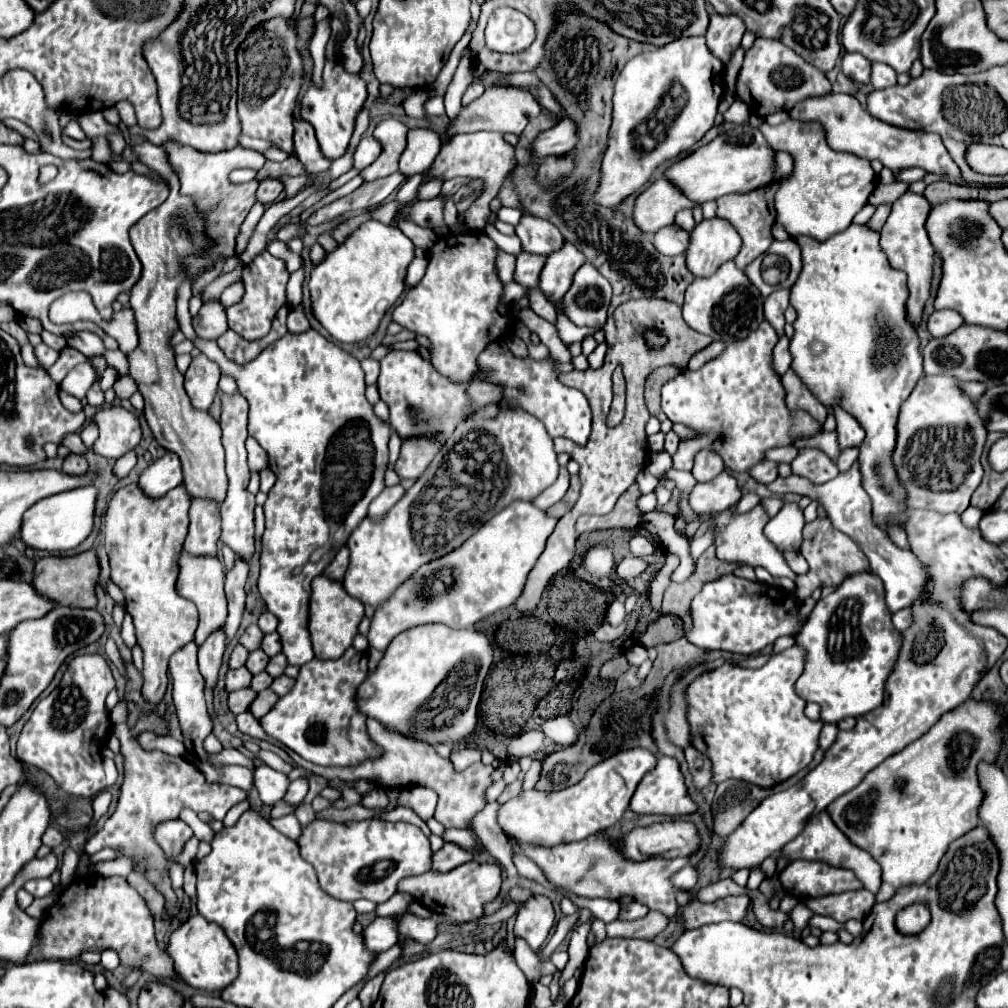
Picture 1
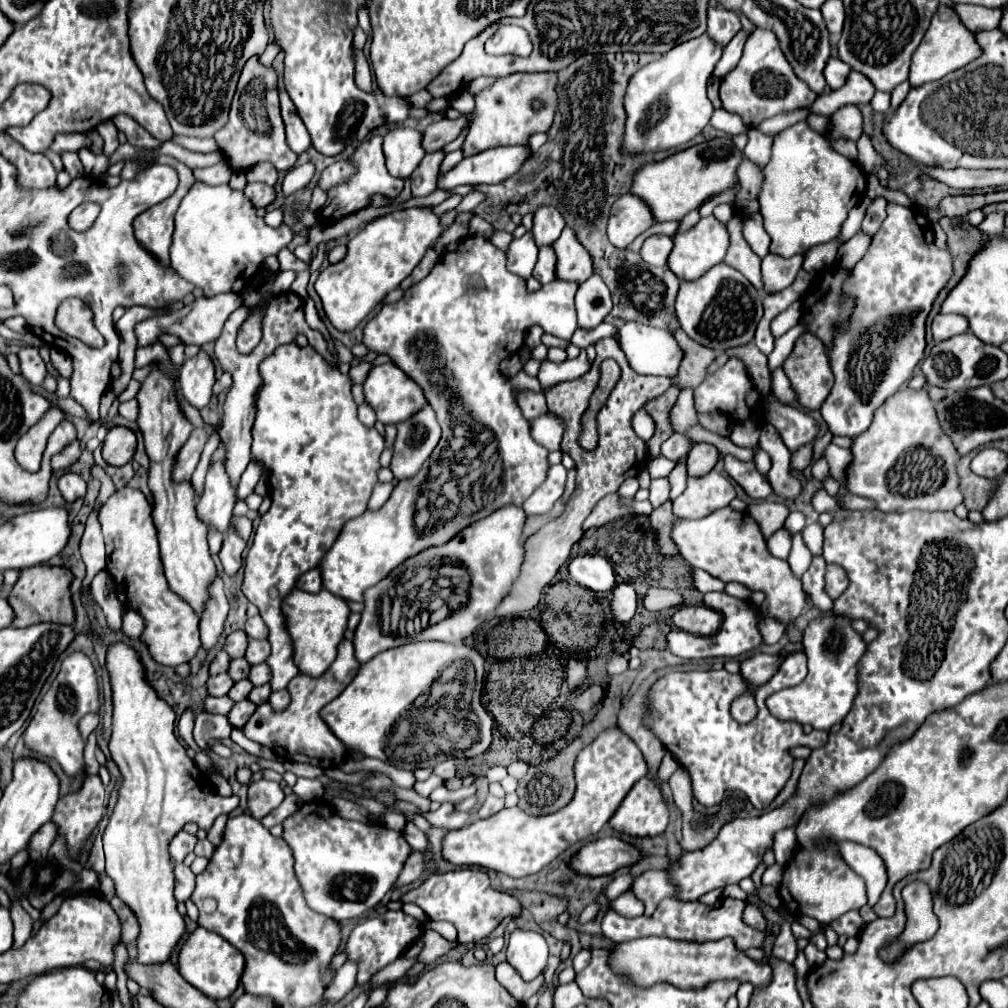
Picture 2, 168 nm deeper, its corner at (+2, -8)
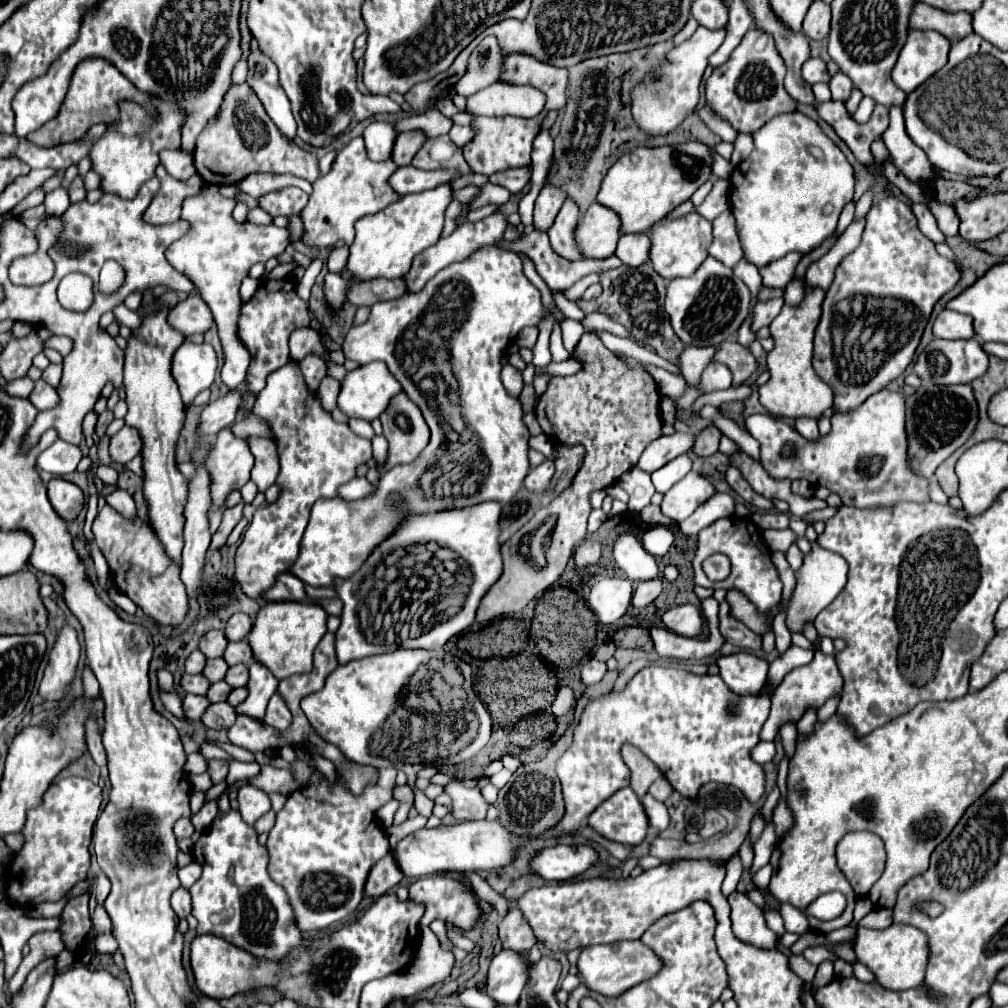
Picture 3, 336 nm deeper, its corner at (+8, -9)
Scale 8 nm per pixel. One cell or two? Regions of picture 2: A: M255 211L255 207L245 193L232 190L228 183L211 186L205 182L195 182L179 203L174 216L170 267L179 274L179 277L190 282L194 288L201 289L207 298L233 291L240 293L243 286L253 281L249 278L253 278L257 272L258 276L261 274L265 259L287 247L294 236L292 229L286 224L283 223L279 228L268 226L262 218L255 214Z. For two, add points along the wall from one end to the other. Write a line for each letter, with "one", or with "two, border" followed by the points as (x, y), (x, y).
A: one

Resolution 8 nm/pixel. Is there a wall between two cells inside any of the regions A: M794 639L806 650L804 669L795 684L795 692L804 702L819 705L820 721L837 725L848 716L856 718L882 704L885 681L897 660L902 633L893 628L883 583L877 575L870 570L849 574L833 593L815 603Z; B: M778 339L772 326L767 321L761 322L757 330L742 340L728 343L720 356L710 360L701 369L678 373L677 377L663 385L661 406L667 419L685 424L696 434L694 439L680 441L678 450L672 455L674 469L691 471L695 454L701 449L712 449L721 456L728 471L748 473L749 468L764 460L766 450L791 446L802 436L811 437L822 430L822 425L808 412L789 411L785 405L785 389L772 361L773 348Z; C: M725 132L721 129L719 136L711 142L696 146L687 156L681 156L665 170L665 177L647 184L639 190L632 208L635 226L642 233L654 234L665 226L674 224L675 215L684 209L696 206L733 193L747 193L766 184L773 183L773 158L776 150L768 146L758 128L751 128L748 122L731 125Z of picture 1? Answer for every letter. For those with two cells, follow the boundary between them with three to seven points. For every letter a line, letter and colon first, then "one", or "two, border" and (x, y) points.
A: one
B: one
C: two, border (665, 176), (681, 192), (697, 205)

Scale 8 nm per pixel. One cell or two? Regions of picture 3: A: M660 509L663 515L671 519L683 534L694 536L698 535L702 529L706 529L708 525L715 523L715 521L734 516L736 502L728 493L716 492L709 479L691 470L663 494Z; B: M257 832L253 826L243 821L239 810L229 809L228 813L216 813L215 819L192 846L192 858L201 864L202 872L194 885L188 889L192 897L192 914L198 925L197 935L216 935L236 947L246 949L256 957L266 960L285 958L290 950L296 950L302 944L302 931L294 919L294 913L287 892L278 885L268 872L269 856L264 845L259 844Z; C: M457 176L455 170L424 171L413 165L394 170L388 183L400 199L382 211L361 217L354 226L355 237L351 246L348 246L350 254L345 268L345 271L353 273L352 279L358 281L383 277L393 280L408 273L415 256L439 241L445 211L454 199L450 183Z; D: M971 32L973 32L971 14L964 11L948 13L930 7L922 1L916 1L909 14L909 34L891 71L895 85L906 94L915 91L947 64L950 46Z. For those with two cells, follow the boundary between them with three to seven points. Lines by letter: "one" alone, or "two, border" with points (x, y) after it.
A: two, border (716, 492), (696, 508), (676, 524)
B: one
C: two, border (449, 183), (444, 182), (427, 190), (420, 190), (400, 197)
D: two, border (909, 30), (935, 30), (943, 35), (951, 44)

